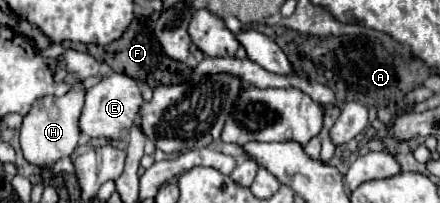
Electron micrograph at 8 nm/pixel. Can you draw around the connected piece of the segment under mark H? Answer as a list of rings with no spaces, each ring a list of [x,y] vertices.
[[[82,83],[74,85],[64,97],[44,97],[34,105],[34,109],[24,117],[20,127],[20,145],[28,163],[38,167],[52,167],[62,157],[70,157],[78,147],[78,117],[84,105]]]

